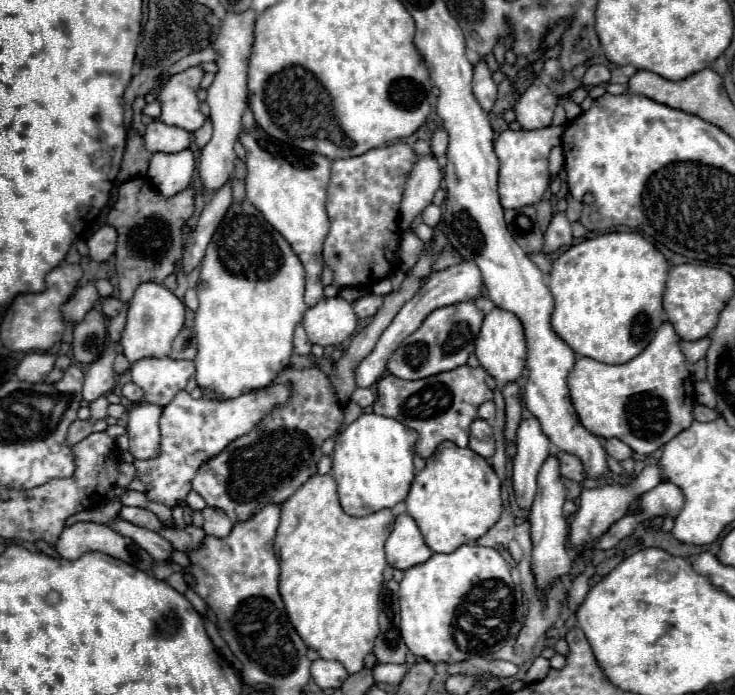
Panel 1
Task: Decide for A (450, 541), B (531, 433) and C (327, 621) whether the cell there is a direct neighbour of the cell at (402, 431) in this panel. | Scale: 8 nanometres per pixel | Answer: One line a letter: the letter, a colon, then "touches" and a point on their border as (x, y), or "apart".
A: touches (410, 487)
B: apart
C: touches (338, 498)

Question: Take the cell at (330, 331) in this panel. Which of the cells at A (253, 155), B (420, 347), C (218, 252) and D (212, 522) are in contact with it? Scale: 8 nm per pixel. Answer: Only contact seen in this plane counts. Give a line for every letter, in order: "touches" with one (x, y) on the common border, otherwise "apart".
A: touches (316, 302)
B: apart
C: touches (304, 314)
D: apart

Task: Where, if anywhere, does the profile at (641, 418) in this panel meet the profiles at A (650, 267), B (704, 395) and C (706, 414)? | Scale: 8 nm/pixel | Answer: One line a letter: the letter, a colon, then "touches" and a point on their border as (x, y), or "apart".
A: touches (625, 361)
B: touches (693, 392)
C: touches (691, 412)

